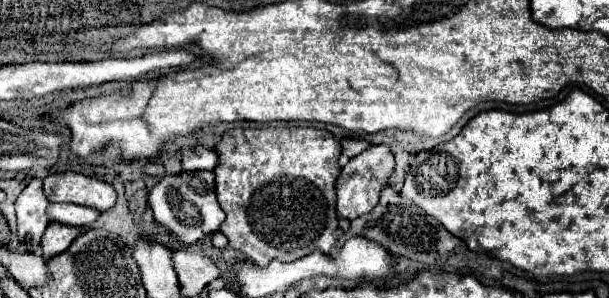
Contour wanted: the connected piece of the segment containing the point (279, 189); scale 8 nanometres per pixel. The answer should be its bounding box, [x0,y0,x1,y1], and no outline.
[215,127,341,267]

